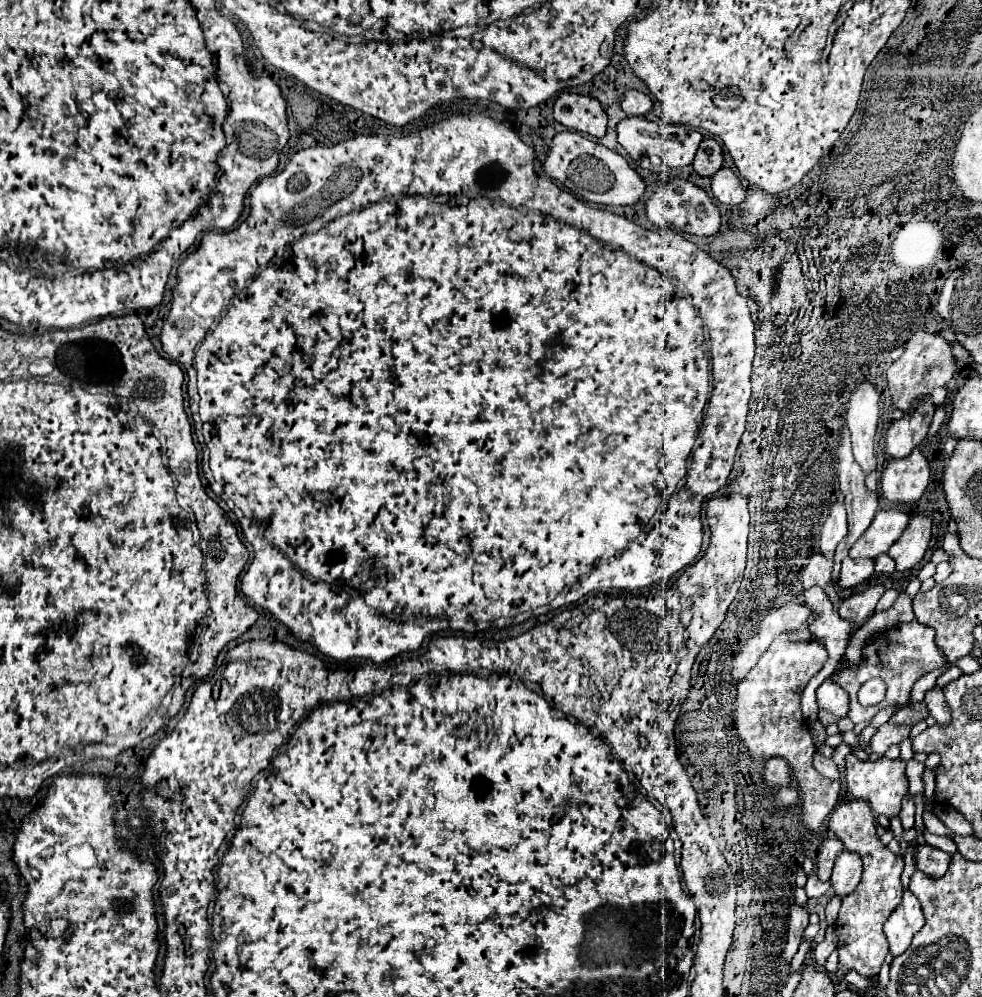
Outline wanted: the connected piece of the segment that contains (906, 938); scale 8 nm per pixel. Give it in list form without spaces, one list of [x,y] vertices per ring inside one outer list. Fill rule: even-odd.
[[[906,890],[900,908],[896,908],[890,920],[884,924],[890,952],[894,956],[902,954],[910,946],[914,934],[922,930],[922,926],[924,926],[924,914],[922,914],[920,900],[910,890]]]

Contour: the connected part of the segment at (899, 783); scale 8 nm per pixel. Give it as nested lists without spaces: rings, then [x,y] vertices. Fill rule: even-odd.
[[[850,754],[846,758],[846,784],[848,784],[848,790],[852,792],[854,798],[870,804],[874,816],[886,816],[888,820],[896,818],[899,814],[900,802],[902,802],[904,794],[908,792],[908,778],[904,774],[904,762],[900,758],[898,760],[880,758],[876,762],[872,762],[872,760],[862,762]]]

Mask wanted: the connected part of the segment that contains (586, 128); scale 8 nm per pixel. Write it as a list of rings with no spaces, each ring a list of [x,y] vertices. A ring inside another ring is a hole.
[[[568,92],[560,94],[554,102],[554,120],[570,130],[586,132],[594,138],[602,138],[608,126],[608,116],[596,98]]]

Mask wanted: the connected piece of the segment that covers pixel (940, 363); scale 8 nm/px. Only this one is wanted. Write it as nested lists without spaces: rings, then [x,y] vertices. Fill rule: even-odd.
[[[916,332],[904,348],[904,354],[888,368],[886,372],[886,380],[888,380],[888,390],[892,396],[892,404],[902,410],[904,414],[912,414],[920,396],[930,394],[934,388],[946,386],[948,380],[954,376],[956,372],[956,360],[952,356],[950,350],[950,342],[946,342],[942,336],[938,334],[930,334],[930,332]]]

